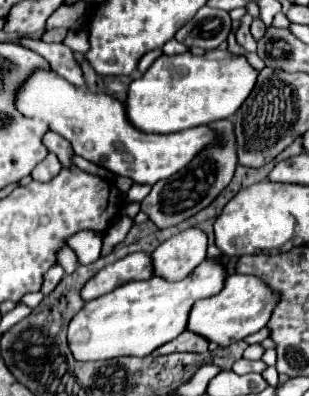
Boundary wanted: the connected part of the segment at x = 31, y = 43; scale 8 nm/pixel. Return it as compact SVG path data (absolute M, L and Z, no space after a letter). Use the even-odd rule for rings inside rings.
M32 37L19 38L17 42L32 51L38 51L38 55L42 55L50 69L54 73L58 73L60 77L68 79L70 83L82 87L84 85L84 73L82 73L82 67L80 63L76 61L74 57L74 51L64 45L64 43L44 43L42 39L32 39Z

